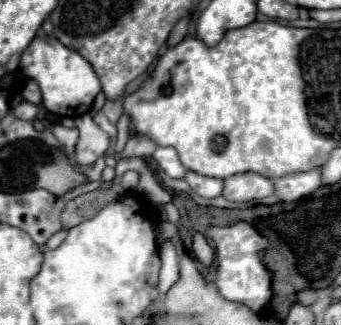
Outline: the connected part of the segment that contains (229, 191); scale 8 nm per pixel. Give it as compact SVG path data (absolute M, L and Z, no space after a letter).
M240 173L240 175L224 179L222 197L226 197L228 201L248 203L252 199L268 197L272 193L274 193L274 181L272 179L266 179L258 173Z

